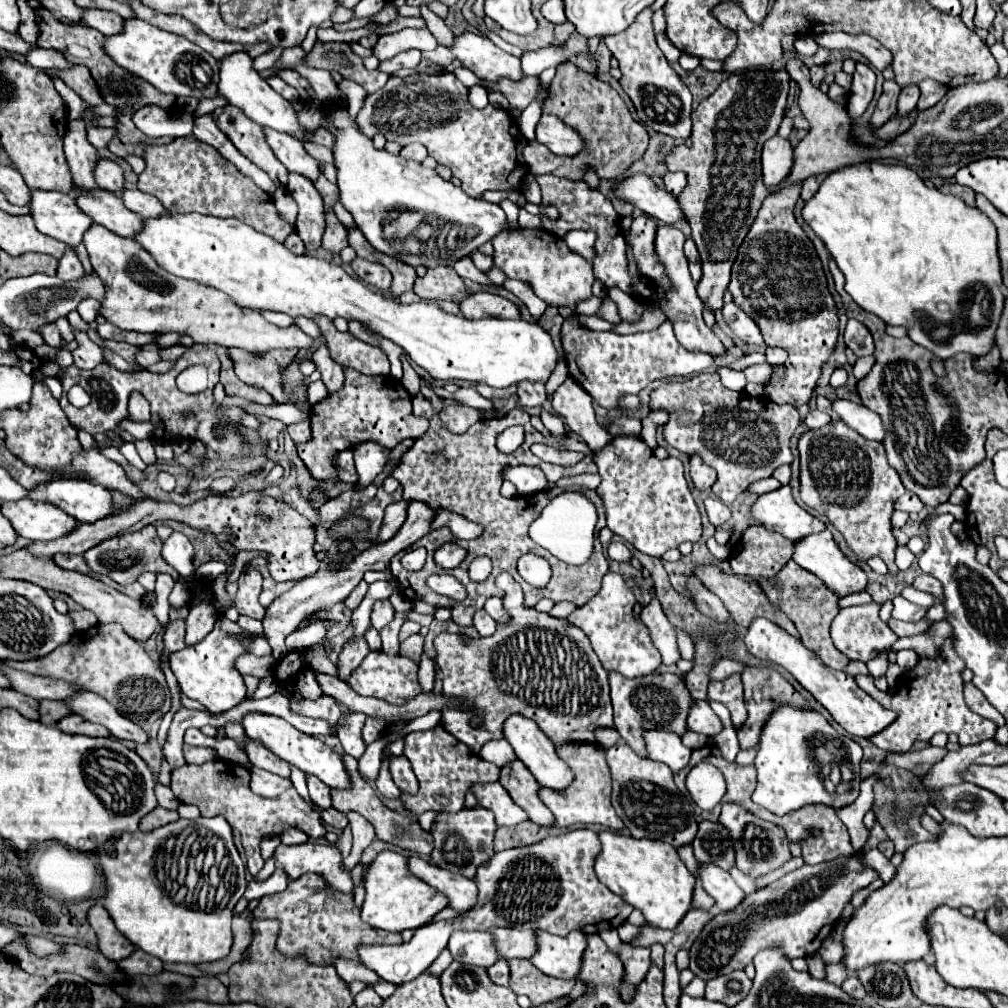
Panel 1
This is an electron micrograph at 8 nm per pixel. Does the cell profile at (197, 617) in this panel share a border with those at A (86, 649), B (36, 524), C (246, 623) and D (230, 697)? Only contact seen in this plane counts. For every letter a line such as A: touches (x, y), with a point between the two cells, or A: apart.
A: apart
B: apart
C: apart
D: touches (206, 634)

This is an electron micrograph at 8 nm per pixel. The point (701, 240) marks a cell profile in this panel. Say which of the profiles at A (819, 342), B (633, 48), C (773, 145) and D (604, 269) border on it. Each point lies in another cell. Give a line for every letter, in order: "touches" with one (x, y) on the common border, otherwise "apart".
A: touches (743, 239)
B: touches (691, 122)
C: touches (760, 161)
D: apart

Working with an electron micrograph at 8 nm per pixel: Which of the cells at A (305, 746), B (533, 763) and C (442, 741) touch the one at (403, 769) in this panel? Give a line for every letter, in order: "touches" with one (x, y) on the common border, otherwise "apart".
A: apart
B: apart
C: touches (414, 775)

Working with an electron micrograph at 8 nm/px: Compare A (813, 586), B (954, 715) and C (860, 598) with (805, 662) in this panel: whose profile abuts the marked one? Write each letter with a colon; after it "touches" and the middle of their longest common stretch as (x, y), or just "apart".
A: touches (819, 657)
B: touches (878, 703)
C: apart

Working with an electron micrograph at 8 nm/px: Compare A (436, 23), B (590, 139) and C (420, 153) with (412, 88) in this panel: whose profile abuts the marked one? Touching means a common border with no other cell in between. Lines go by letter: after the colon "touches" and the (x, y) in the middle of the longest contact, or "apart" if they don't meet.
A: apart
B: touches (527, 166)
C: touches (420, 143)

